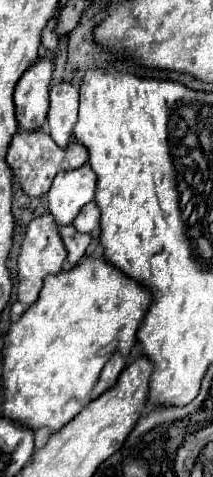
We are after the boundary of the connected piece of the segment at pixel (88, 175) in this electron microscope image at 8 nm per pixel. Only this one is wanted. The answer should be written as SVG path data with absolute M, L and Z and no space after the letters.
M85 164L75 170L59 172L47 192L47 206L53 214L57 226L71 224L79 210L95 196L95 174L91 166Z

